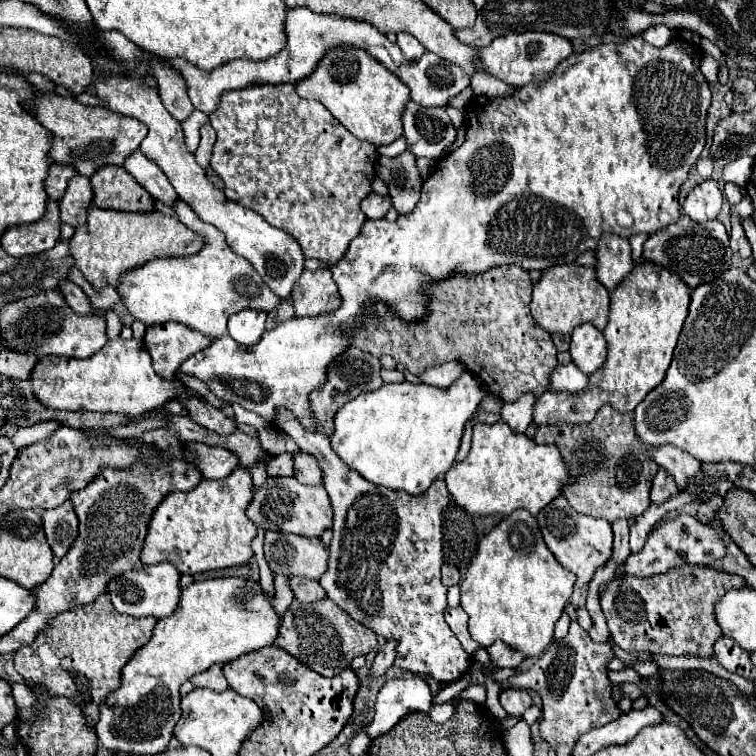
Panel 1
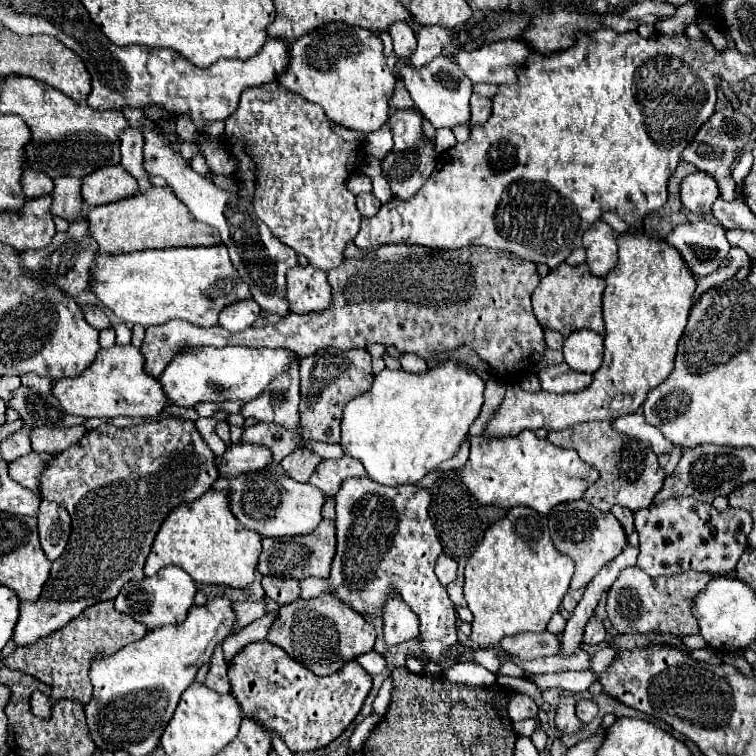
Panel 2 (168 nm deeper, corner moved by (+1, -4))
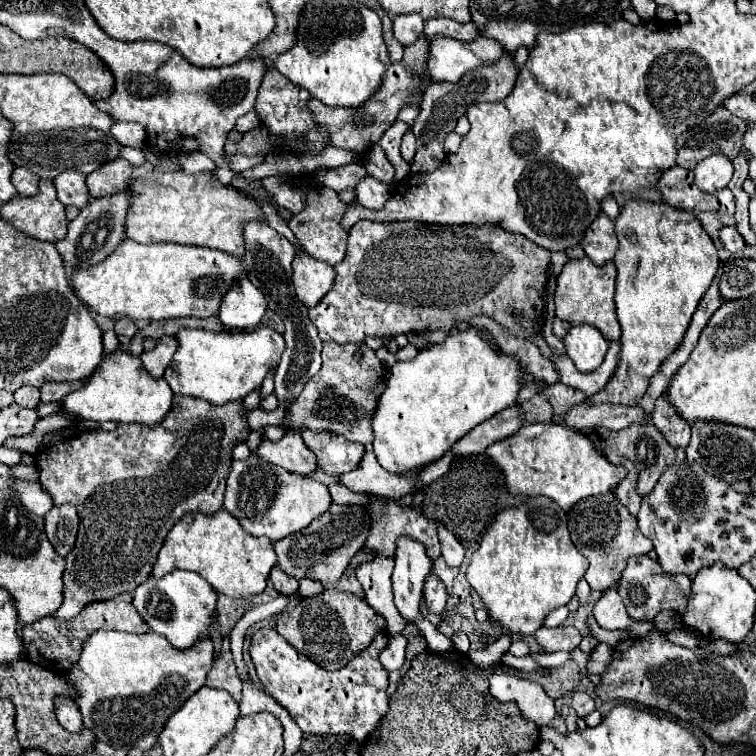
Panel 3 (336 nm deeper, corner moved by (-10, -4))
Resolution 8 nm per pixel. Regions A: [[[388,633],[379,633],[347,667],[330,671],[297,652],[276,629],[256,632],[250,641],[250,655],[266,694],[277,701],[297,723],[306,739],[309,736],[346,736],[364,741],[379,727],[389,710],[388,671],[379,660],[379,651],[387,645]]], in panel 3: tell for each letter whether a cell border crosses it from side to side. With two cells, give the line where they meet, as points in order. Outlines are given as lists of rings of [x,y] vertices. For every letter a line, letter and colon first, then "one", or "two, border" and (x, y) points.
A: one

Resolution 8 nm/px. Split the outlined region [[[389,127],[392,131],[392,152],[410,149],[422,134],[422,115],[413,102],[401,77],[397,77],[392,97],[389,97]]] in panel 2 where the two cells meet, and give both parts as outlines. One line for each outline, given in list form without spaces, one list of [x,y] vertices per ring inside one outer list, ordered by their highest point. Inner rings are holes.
[[[397,77],[396,84],[393,88],[392,97],[389,97],[389,115],[397,111],[419,111],[412,97],[405,87],[405,83],[401,77]]]
[[[397,111],[390,115],[389,127],[392,131],[392,152],[410,149],[416,145],[422,134],[422,115],[419,111]]]

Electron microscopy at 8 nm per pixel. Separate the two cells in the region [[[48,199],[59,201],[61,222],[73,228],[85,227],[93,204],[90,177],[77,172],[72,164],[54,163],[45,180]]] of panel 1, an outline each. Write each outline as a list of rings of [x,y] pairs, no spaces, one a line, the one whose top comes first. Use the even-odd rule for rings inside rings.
[[[52,164],[49,168],[47,180],[45,180],[45,191],[48,199],[60,201],[67,185],[69,185],[69,181],[75,176],[80,176],[80,174],[72,164]]]
[[[75,176],[59,201],[61,222],[76,229],[85,227],[89,209],[94,207],[93,197],[90,177]]]

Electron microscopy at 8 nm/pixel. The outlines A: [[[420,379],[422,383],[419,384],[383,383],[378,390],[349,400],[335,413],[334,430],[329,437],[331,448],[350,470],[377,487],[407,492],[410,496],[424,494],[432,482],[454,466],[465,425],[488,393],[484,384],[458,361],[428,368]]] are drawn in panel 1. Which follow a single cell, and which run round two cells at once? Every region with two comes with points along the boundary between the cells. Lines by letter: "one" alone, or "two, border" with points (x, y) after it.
A: two, border (465, 370), (455, 382), (445, 388), (422, 383)

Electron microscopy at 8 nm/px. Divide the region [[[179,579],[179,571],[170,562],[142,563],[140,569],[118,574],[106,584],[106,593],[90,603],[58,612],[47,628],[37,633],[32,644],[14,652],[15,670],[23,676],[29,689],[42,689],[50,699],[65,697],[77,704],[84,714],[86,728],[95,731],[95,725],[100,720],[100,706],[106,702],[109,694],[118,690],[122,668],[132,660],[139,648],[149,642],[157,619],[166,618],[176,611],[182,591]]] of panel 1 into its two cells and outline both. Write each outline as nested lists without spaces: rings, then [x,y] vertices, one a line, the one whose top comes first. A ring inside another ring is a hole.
[[[170,562],[142,563],[140,569],[118,574],[106,584],[106,593],[117,612],[129,616],[154,616],[166,618],[177,609],[180,589],[180,573]]]
[[[103,593],[90,603],[58,612],[51,618],[32,644],[14,652],[15,670],[23,676],[29,689],[42,689],[50,699],[65,697],[77,704],[84,714],[86,728],[95,731],[101,704],[118,690],[122,668],[149,642],[157,619],[120,614],[109,595]]]

